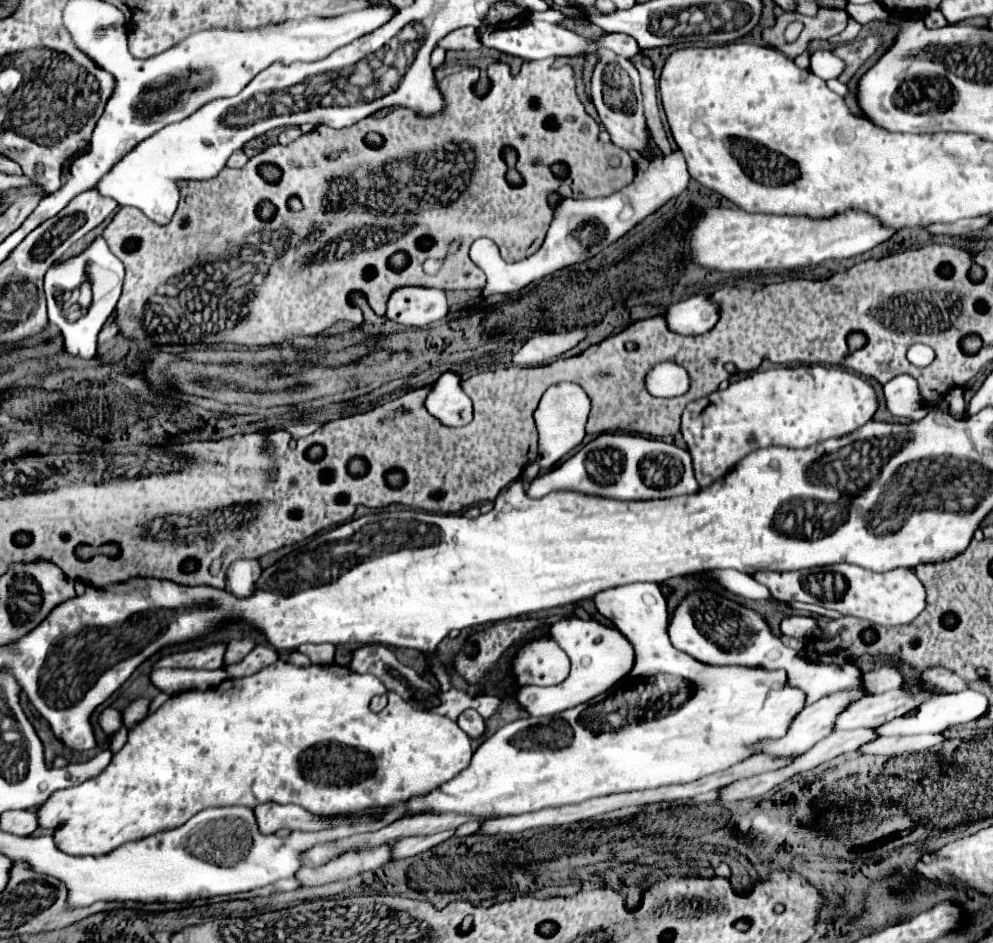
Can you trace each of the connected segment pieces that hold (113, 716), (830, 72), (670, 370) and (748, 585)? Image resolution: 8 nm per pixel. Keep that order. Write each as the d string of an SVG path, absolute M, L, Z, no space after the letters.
M105 708L105 710L99 714L99 724L101 724L101 728L103 728L105 734L115 734L115 732L123 726L121 712L115 710L115 708Z
M817 50L815 54L811 54L811 68L809 70L823 80L839 78L839 74L843 74L843 60L837 58L833 52Z
M661 362L645 376L645 388L655 398L677 398L689 390L689 372L675 362Z
M713 570L709 572L709 576L713 576L723 588L727 588L737 596L751 598L751 600L769 600L767 586L755 582L753 576L747 576L735 570Z

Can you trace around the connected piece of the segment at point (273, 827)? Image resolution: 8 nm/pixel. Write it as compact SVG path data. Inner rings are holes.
M267 802L259 804L255 808L257 824L263 834L273 834L279 828L287 830L321 830L331 826L331 820L323 820L319 816L309 814L301 806L295 804L277 804L277 802Z

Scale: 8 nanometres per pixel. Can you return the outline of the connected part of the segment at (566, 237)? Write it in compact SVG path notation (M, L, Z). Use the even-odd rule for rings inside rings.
M679 150L671 152L669 156L659 156L651 160L649 168L645 172L637 172L635 180L605 196L605 198L563 198L559 208L555 210L553 224L547 232L547 238L543 246L529 258L523 258L519 262L505 262L499 254L497 245L487 238L480 238L471 246L471 260L485 272L487 284L483 288L483 298L491 298L497 294L511 294L519 292L533 280L541 280L561 268L567 268L571 264L583 262L601 250L605 250L609 244L619 240L623 234L627 234L635 224L639 224L643 218L659 210L665 202L671 198L677 198L689 184L689 172L685 158Z

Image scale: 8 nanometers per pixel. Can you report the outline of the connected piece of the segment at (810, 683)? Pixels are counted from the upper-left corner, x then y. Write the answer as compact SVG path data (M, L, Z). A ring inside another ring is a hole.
M707 588L689 592L681 600L681 604L675 608L667 628L669 628L667 634L671 644L677 650L701 662L717 664L717 666L741 664L741 666L761 666L769 670L777 670L777 668L787 670L791 686L801 688L807 694L809 704L837 690L847 690L849 686L861 684L861 672L855 664L843 664L843 666L821 664L821 662L809 660L801 652L785 648L783 642L779 642L779 638L771 632L767 620L759 612L747 606L741 606L739 602L729 600L723 594Z

